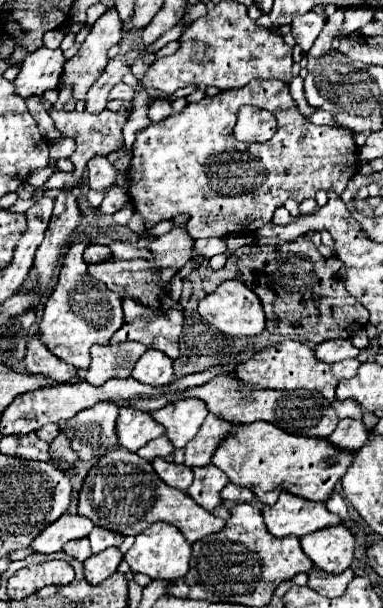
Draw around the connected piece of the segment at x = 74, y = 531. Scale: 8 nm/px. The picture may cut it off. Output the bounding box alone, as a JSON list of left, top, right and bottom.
[31,513,95,553]

